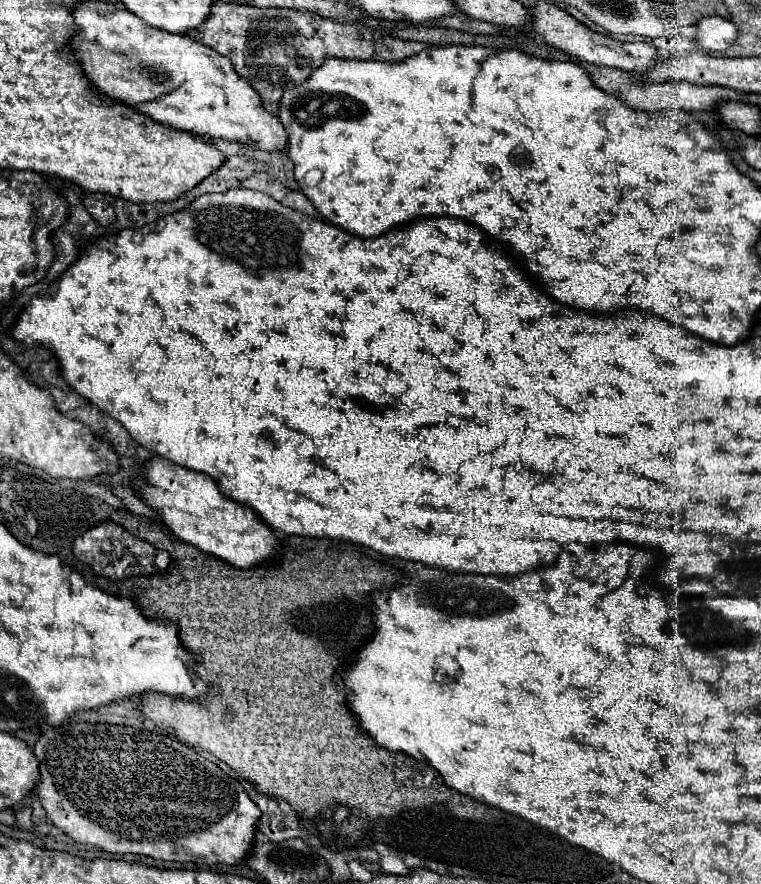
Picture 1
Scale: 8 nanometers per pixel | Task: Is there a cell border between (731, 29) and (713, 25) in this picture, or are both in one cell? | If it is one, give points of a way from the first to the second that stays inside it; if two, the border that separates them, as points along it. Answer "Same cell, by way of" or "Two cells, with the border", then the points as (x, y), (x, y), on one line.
Same cell, by way of (722, 29)

